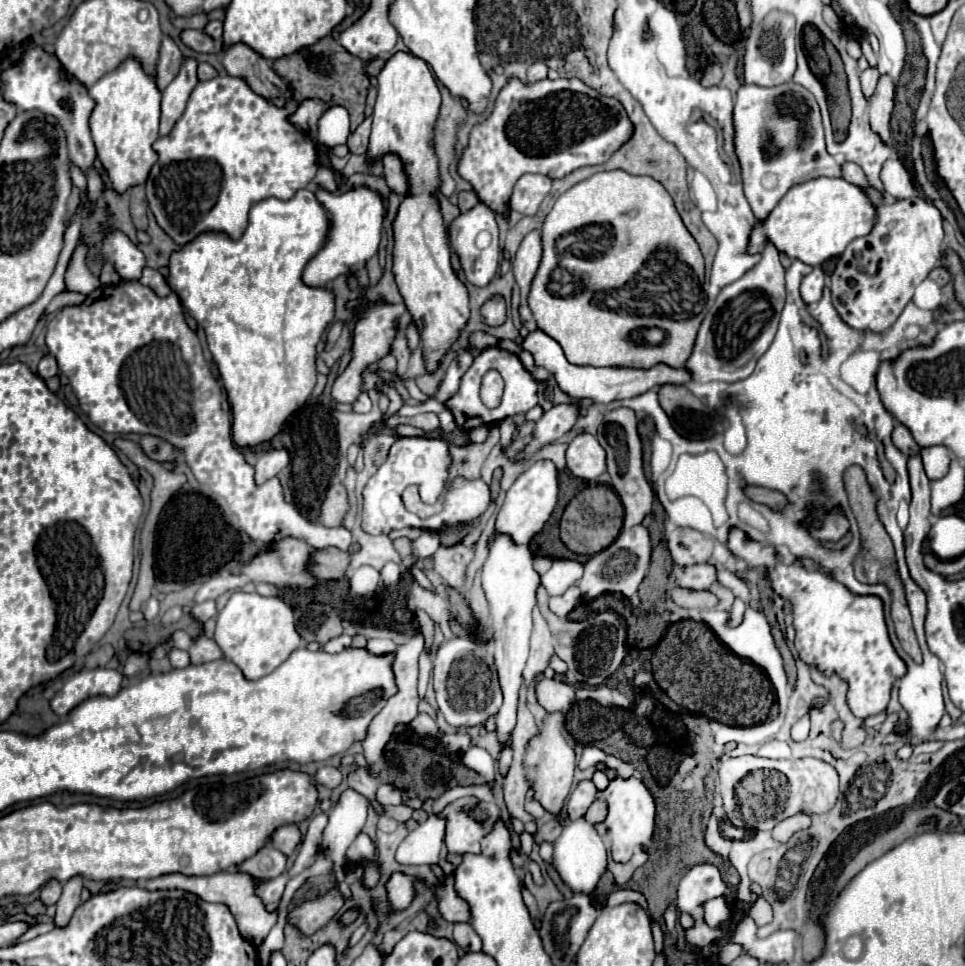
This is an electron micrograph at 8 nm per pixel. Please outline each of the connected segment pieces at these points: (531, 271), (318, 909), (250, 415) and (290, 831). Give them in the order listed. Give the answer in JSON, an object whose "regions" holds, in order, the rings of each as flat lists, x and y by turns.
{"regions":[[[533,230,529,232,517,254,515,254,515,260,513,260,513,272,515,272,515,282,521,290,521,304,519,304,519,314,521,318,527,322,533,318,531,310,529,310,529,304,527,304,527,296,529,296,529,290,531,290,531,282,535,278,535,272,539,268,539,262,541,262,541,254,543,254,543,246,541,246,541,230]],[[338,884,331,889,327,896,317,900,305,900,301,902,291,914,289,920,293,920,305,934,315,932,319,926,329,922,335,914,338,914,344,904,343,894,338,890]],[[299,190,291,200,277,200,277,198,267,198,263,202,257,202,251,212,249,212,249,226,245,230,245,234,241,236,241,240,231,240,227,238,227,234,221,232,209,232,209,234,201,234,197,236,193,242,189,242,189,246,183,246,179,252,173,252,171,262,169,262,169,286,173,288,173,292,181,298,183,306,187,308,187,312,197,320,197,324,205,330,207,334,207,344,209,344,209,352,213,354,213,360,217,362,219,368,219,376,221,382,227,390,229,396,229,404,231,404,231,412,233,412,233,442,239,448,247,448,247,446,257,446,263,442,273,440,279,432,283,432,285,422,289,420,289,416,303,408,307,398,313,392,315,380,317,380,317,370,315,370,315,346,321,340,323,330,327,328,327,324,333,318,333,292,327,288,309,288,301,282,301,272,305,268,305,264,321,250,321,246,325,244,327,238,327,228,329,228,329,218,325,208,317,202,315,194,311,190]],[[285,824,285,826,281,826,275,834,273,834,273,838,271,838,271,846,273,848,277,848,277,850,281,850,283,854,291,854,291,852,295,852,295,846,299,846,303,842,303,834,301,834,301,830,299,830,299,826,295,826,295,824]]]}

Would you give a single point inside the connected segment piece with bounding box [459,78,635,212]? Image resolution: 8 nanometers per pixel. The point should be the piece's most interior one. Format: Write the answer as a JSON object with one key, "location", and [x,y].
{"location":[552,127]}

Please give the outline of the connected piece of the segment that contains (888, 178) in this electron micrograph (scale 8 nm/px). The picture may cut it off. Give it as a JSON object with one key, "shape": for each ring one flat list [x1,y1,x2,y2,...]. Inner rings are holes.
{"shape":[[889,158,889,162,885,162,885,166,881,170,881,180,883,180,885,194,889,194,897,200,917,196,915,184,913,184,909,172,905,170,905,166,899,162,899,158]]}

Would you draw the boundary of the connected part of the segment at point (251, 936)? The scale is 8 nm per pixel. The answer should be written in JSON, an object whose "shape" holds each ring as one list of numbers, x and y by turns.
{"shape":[[225,870,225,872,219,872,219,874,213,874,213,876,183,876,183,874,167,874,167,876,159,876,159,878,153,878,153,880,147,880,143,886,147,890,169,890,169,888,179,888,179,890,185,890,185,892,191,892,191,894,197,894,201,900,205,902,219,902,219,904,225,904,231,914,235,916,237,920,237,926,239,926,239,932,245,940,249,940,251,944,261,944,261,940,269,934,269,930,277,924,277,916,279,916,279,908,277,910,267,910,267,906,263,904,263,900,255,894,255,888,259,886,261,882,243,872,243,870]]}

